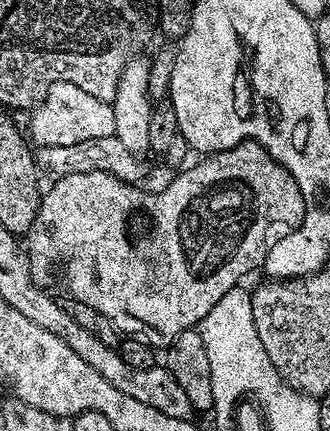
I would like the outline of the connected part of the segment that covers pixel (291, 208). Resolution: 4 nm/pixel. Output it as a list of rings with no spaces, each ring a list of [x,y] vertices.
[[[244,139],[241,144],[234,146],[230,150],[213,152],[205,155],[197,164],[189,166],[185,172],[180,172],[152,201],[148,204],[148,216],[152,219],[152,233],[148,236],[144,248],[135,248],[132,240],[128,237],[128,223],[132,220],[132,215],[140,208],[139,187],[133,186],[129,181],[119,180],[117,176],[111,176],[105,172],[87,172],[86,174],[70,174],[61,176],[55,181],[56,185],[52,189],[45,191],[40,197],[40,209],[26,234],[26,251],[32,283],[41,286],[52,286],[61,280],[68,287],[67,295],[78,302],[84,302],[92,306],[99,313],[104,314],[116,327],[120,334],[128,338],[137,340],[147,340],[156,350],[167,349],[169,344],[173,344],[187,328],[196,328],[201,320],[218,306],[220,299],[229,292],[231,288],[237,287],[241,283],[243,276],[251,274],[255,268],[259,269],[268,256],[268,251],[286,234],[290,234],[302,222],[304,217],[304,199],[298,188],[298,182],[286,171],[271,154],[266,151],[258,142]]]

